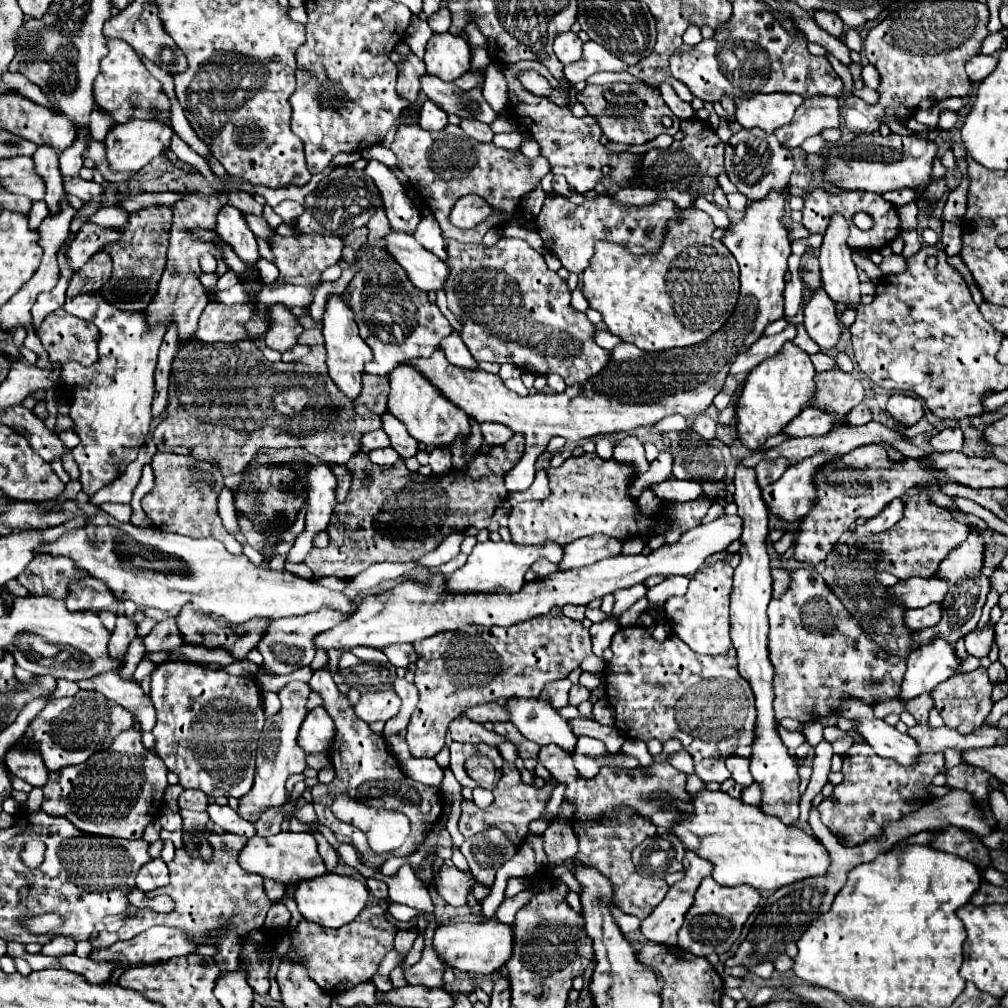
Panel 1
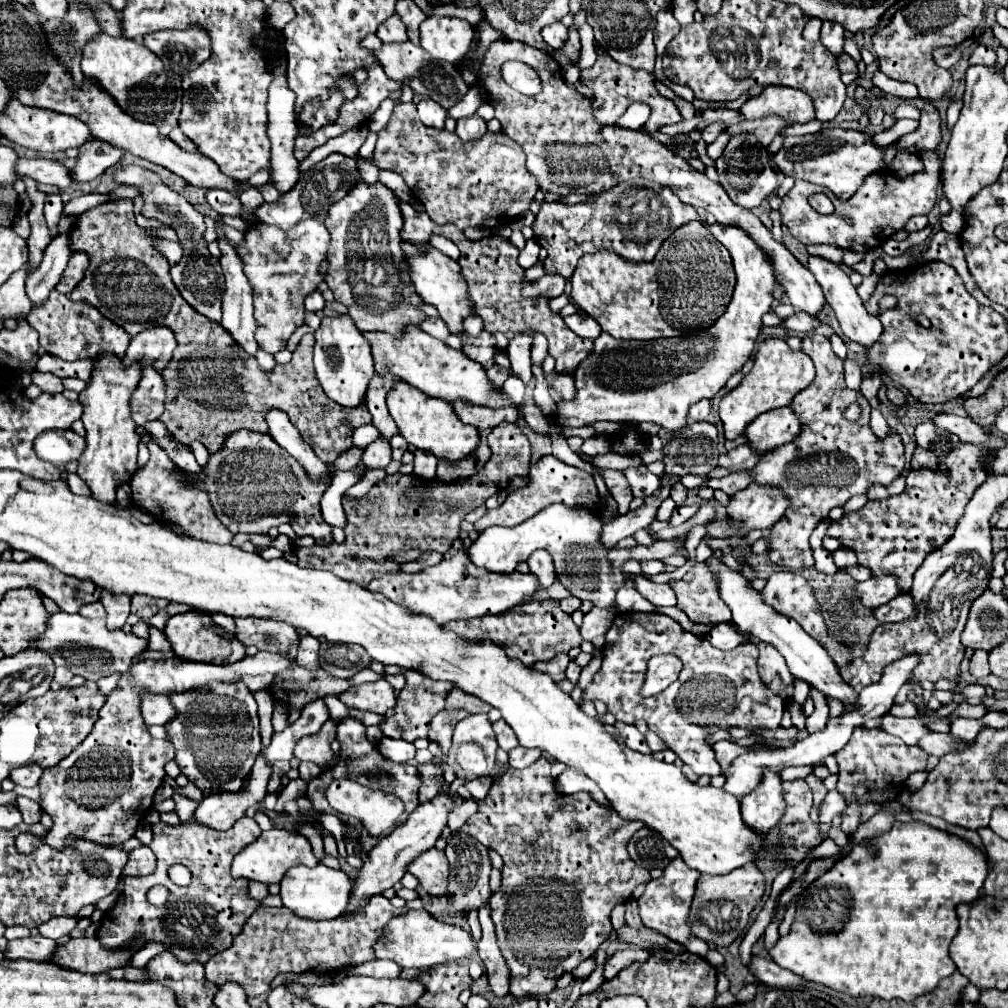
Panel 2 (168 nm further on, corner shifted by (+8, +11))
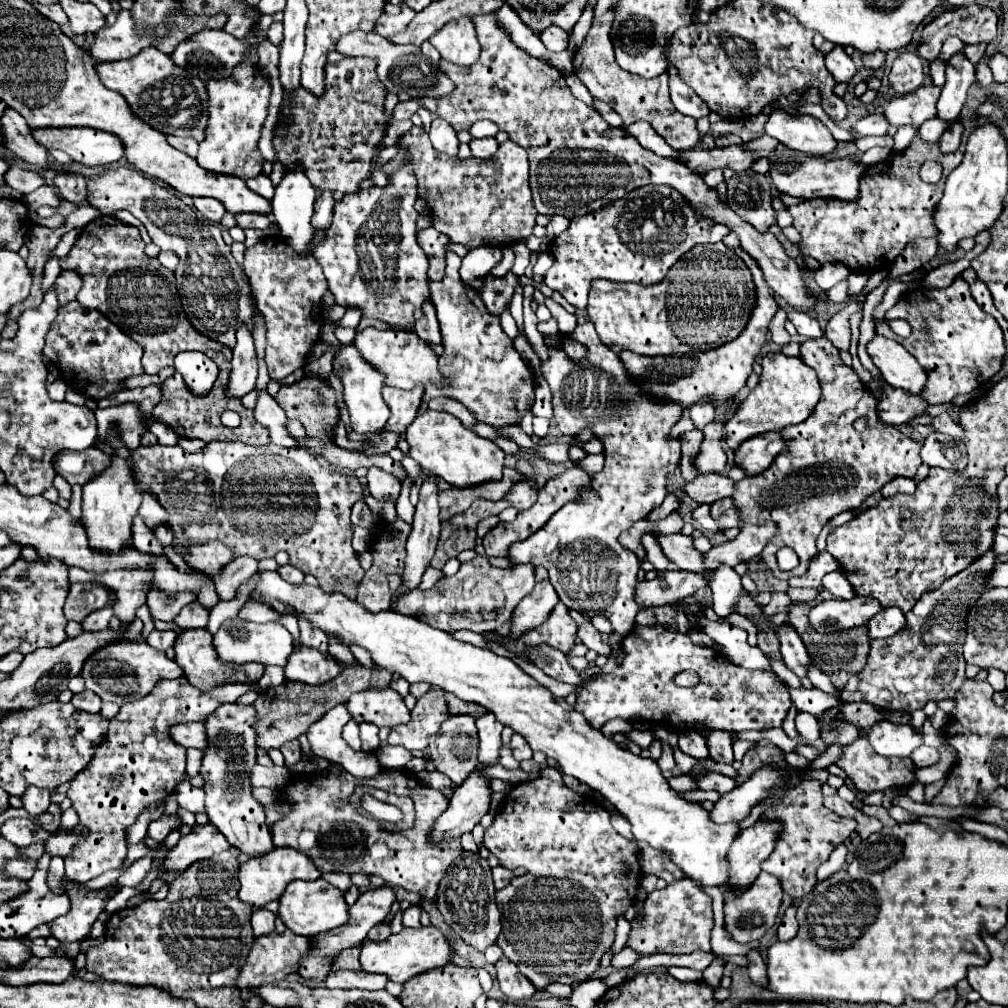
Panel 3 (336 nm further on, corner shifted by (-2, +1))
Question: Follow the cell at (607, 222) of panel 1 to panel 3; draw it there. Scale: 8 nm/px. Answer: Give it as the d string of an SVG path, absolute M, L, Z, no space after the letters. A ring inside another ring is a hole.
M648 184L630 192L626 200L616 200L612 206L616 212L614 218L606 210L574 218L568 230L558 240L550 242L554 264L544 274L544 284L562 294L576 310L586 308L590 284L596 278L652 286L658 284L672 264L696 244L714 244L730 234L724 224L694 212L694 208L686 204L686 198L674 188L668 190Z

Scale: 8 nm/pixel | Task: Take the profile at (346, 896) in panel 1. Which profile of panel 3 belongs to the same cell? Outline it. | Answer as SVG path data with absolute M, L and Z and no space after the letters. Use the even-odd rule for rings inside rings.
M318 878L314 882L296 880L296 882L290 882L286 886L286 892L282 892L282 896L280 896L278 918L294 934L312 938L316 934L322 934L322 932L328 932L332 928L338 928L338 926L346 924L348 904L344 902L344 894L338 888L334 888L332 884L328 884L326 880L322 880L322 878Z

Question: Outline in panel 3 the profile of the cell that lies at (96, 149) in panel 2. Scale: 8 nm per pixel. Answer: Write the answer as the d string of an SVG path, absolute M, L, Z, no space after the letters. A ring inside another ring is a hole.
M58 174L54 178L54 188L58 190L58 196L62 200L68 200L72 204L84 202L88 190L86 190L86 178L82 174Z

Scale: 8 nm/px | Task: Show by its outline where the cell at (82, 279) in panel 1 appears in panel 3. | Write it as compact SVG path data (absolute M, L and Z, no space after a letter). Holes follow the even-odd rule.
M60 272L60 276L54 282L54 290L58 292L58 302L64 306L72 300L76 300L76 294L82 286L82 278L76 272Z

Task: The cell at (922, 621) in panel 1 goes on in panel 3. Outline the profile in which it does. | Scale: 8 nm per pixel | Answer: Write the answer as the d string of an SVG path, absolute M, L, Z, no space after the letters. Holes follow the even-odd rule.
M884 608L882 612L874 614L872 620L866 622L866 628L870 638L888 638L888 636L894 636L898 630L902 630L904 624L906 624L906 618L902 610Z

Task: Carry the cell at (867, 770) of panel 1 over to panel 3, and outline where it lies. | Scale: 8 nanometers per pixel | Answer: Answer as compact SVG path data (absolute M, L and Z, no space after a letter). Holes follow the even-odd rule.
M858 738L854 744L842 748L842 756L836 760L836 764L862 792L884 792L890 786L908 786L916 782L912 774L912 760L890 760L886 756L880 756L864 738Z

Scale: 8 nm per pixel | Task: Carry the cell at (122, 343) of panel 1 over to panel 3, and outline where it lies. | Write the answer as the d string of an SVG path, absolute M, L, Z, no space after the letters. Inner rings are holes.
M110 430L108 444L114 448L114 460L108 470L104 470L100 476L92 478L84 486L84 502L82 502L82 522L86 524L86 536L90 548L98 548L98 552L122 552L126 544L134 548L132 544L132 520L140 508L142 492L138 490L132 470L128 466L128 454L130 450L120 442L116 430Z

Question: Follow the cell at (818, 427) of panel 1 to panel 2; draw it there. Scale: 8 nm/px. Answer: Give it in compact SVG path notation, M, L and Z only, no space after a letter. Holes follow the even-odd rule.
M784 406L780 410L760 414L746 428L744 434L758 452L768 452L774 450L776 446L792 442L796 434L800 434L800 430L802 430L800 416L796 416L796 412L790 406Z

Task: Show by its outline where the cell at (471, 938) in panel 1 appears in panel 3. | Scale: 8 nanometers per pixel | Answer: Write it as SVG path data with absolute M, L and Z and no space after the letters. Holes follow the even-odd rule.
M434 926L404 928L402 932L392 934L382 942L372 942L366 938L360 948L360 964L362 964L360 970L370 972L370 974L384 974L384 976L388 976L388 980L404 984L406 980L410 980L412 976L416 976L420 972L446 966L450 962L450 952L452 952L452 948L438 928L434 928Z

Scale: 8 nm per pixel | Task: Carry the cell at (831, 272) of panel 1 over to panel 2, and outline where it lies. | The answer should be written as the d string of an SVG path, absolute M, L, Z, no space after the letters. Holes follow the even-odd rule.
M810 256L810 260L808 260L808 270L814 274L814 278L818 280L818 284L820 284L822 290L824 290L826 302L828 302L828 304L832 306L832 310L836 312L836 318L838 318L840 328L842 328L842 334L848 336L850 340L862 344L862 346L864 346L864 344L868 346L868 344L876 342L876 338L880 338L882 324L880 324L880 320L878 320L876 316L872 316L872 314L866 312L866 308L864 308L864 304L862 304L862 300L860 300L854 284L850 282L848 272L846 272L840 264L830 262L830 260L822 258L822 256Z

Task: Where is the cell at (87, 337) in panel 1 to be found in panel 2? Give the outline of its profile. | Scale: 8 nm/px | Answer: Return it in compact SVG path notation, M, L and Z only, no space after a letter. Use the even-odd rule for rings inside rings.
M52 290L48 302L44 306L34 306L28 314L28 324L40 334L40 346L44 352L54 354L62 360L80 360L80 358L96 358L100 352L114 352L118 356L126 354L130 336L120 330L114 322L108 322L94 306L84 302L72 302L66 294Z

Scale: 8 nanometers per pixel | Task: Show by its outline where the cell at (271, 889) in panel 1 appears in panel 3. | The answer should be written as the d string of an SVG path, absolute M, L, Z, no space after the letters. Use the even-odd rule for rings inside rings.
M254 910L252 912L252 928L254 928L254 936L264 936L264 934L270 934L274 932L274 920L276 920L276 914L270 912L270 910Z

